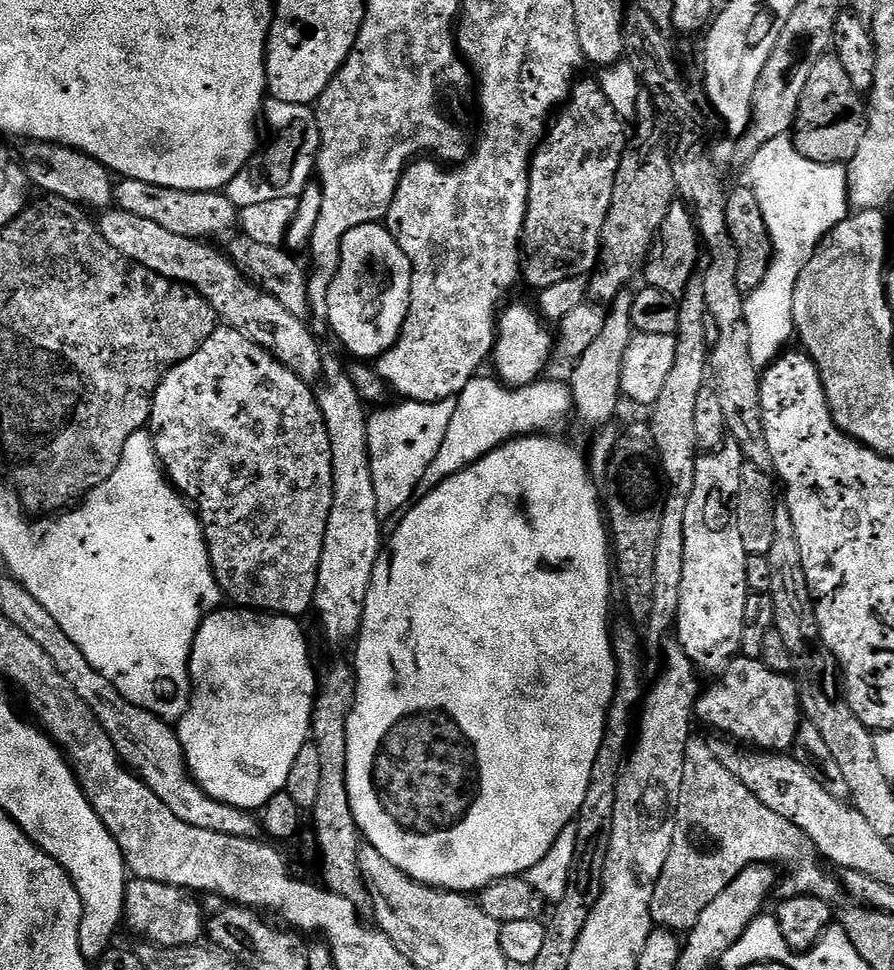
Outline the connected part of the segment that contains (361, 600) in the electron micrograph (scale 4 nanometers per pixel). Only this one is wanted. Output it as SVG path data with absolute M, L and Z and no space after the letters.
M336 360L323 361L320 386L318 403L326 434L330 438L334 498L330 506L330 518L326 522L324 549L316 571L314 612L320 615L320 628L325 638L332 644L344 644L347 640L355 641L360 635L366 594L370 590L374 566L382 551L382 519L378 512L371 460L368 457L369 413L366 405L360 399L358 390L354 390L354 382L350 382L345 365L340 365Z

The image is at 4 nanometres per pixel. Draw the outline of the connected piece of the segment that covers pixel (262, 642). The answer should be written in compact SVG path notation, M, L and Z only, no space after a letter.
M221 606L205 616L204 621L200 624L200 629L196 632L192 643L192 653L188 659L188 675L194 691L191 693L188 709L184 711L183 716L175 725L176 737L180 739L184 760L188 763L192 779L200 785L202 791L210 794L210 798L214 798L218 802L245 810L263 808L266 802L270 802L270 798L274 798L274 794L287 789L290 769L294 766L294 758L298 758L298 750L302 750L302 746L309 743L312 730L312 706L318 691L318 672L317 669L312 669L312 656L308 653L308 640L304 637L300 624L299 619L291 616L257 612L251 608L239 606Z

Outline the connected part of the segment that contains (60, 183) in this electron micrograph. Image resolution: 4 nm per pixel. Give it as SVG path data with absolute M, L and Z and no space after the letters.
M28 142L23 145L18 160L28 176L29 185L41 188L41 193L61 196L66 202L78 204L85 209L108 210L114 204L114 176L104 165L94 158L75 152L73 148L63 148L60 144Z

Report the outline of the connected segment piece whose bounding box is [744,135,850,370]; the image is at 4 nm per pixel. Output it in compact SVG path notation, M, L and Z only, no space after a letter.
M791 135L779 136L772 142L766 142L754 158L747 161L750 186L754 190L754 198L758 198L758 206L762 206L762 218L766 218L766 230L772 239L772 261L766 270L766 276L753 292L747 293L744 301L746 325L750 330L750 354L754 358L757 370L763 370L785 351L788 339L793 339L792 311L794 310L794 286L798 282L798 274L810 262L824 237L830 235L834 226L838 226L848 215L848 173L842 164L819 164L810 162L810 158L802 158Z

